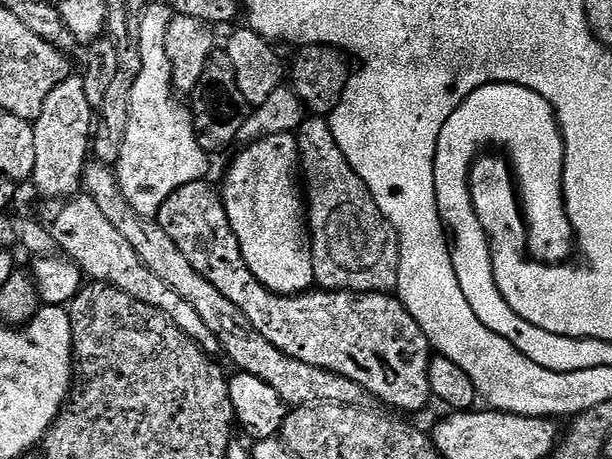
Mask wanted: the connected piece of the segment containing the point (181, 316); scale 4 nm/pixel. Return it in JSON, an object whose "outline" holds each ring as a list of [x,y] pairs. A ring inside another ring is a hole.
{"outline":[[[75,196],[60,206],[63,207],[56,212],[55,223],[50,223],[49,229],[58,249],[79,265],[88,279],[121,288],[121,292],[129,292],[129,296],[141,300],[141,304],[149,304],[165,312],[165,316],[169,316],[169,320],[173,320],[173,324],[177,324],[177,328],[181,328],[181,332],[193,339],[206,354],[215,356],[220,353],[217,336],[209,332],[209,324],[201,320],[201,315],[194,310],[193,304],[188,304],[178,292],[169,288],[169,284],[165,284],[165,280],[153,276],[153,272],[149,272],[149,268],[141,264],[141,256],[137,256],[129,240],[125,240],[125,236],[121,236],[121,232],[117,232],[117,228],[113,228],[109,220],[105,220],[105,212],[97,208],[92,198]]]}

